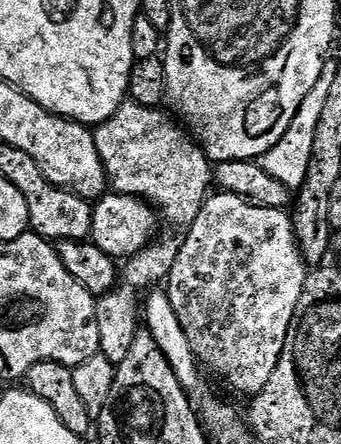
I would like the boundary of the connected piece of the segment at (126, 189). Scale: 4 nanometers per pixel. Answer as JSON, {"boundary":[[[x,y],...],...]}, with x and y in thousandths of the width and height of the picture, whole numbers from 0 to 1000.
{"boundary":[[[355,234],[337,259],[279,293],[276,324],[282,347],[293,351],[302,396],[311,408],[317,399],[337,432],[425,455],[449,453],[499,505],[551,511],[613,432],[616,365],[543,306],[531,284],[501,282],[469,257],[466,243],[378,234]]]}

